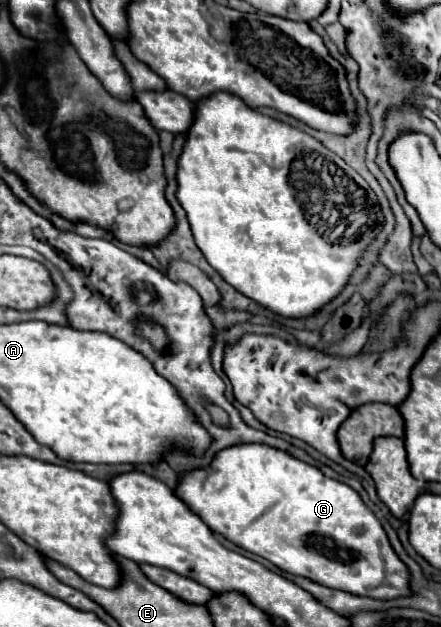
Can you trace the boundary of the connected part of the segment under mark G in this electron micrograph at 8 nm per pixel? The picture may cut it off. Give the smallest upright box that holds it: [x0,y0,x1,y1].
[175,445,413,601]

